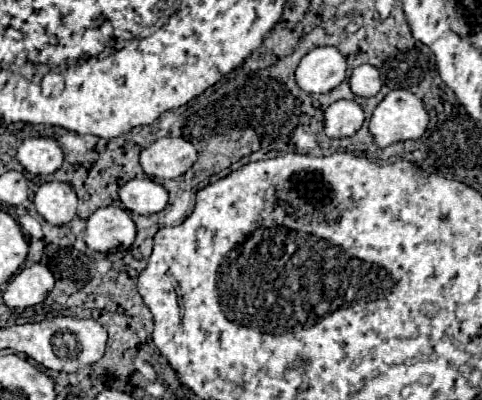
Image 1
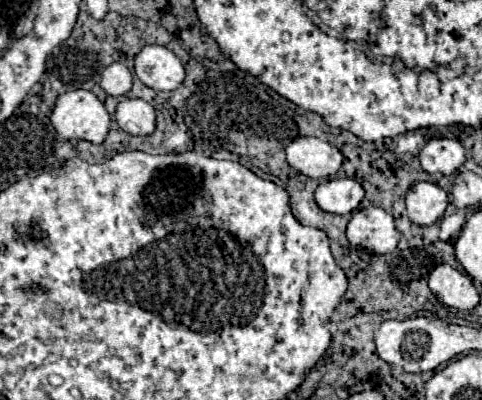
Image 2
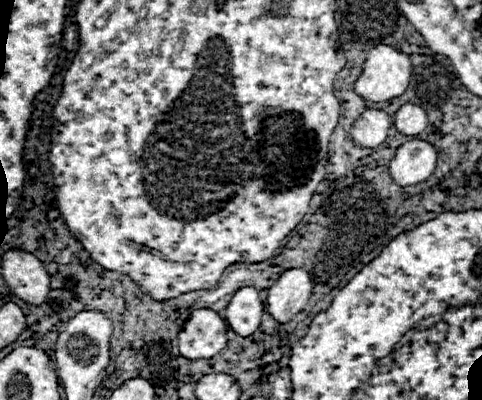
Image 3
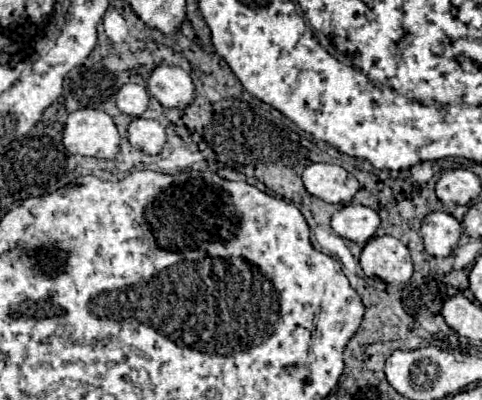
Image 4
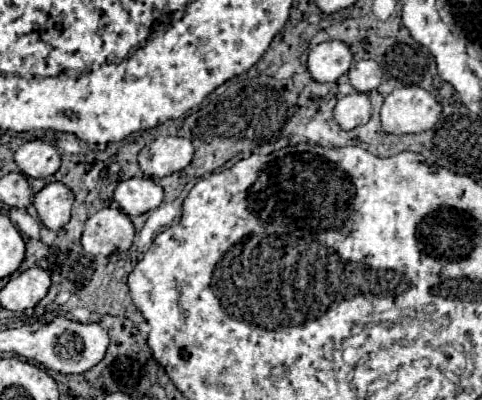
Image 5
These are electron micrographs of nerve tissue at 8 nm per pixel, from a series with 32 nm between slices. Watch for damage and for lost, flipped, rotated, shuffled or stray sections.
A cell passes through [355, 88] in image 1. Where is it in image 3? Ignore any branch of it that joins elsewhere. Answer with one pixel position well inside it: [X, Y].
[411, 120]

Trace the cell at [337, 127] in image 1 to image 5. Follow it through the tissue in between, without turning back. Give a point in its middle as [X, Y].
[351, 111]

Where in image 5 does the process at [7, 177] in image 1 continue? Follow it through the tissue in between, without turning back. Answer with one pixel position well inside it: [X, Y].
[12, 190]

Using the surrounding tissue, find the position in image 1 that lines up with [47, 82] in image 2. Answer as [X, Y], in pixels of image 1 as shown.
[434, 82]

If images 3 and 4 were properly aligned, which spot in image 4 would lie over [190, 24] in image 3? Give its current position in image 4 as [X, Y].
[85, 336]

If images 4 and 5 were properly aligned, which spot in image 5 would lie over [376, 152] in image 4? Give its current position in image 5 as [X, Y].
[120, 124]

